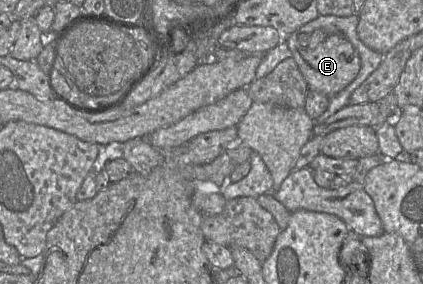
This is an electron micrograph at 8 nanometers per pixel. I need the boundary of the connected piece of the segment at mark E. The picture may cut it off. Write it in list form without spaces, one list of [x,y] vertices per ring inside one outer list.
[[[298,32],[284,36],[308,88],[329,98],[345,89],[359,74],[361,59],[358,51],[342,34],[331,34],[314,49],[303,48],[297,41]]]

